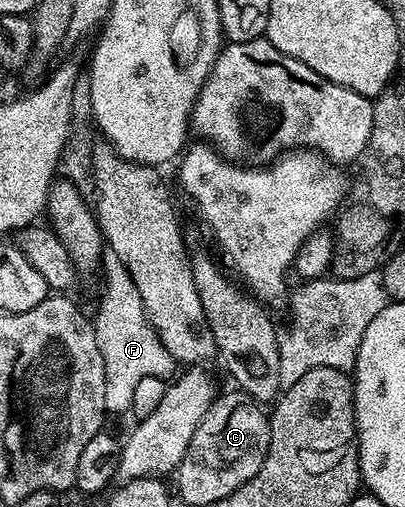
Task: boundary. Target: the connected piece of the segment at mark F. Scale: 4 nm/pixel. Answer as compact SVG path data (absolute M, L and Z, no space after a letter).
M109 248L102 253L101 272L102 294L92 323L97 346L100 348L100 354L104 356L105 408L111 415L126 414L130 412L137 383L145 376L167 379L168 374L176 368L176 361L168 354L147 318L140 290L136 290L136 284L128 274L127 267Z

